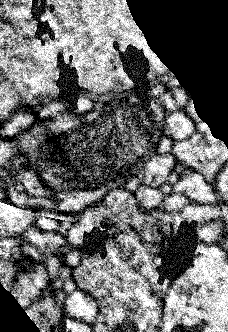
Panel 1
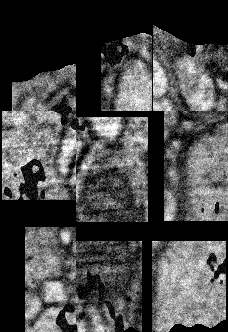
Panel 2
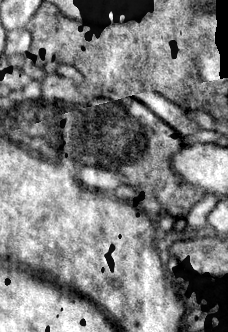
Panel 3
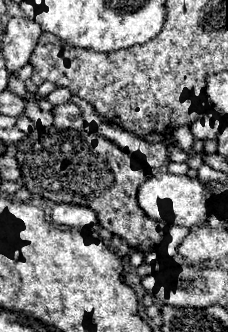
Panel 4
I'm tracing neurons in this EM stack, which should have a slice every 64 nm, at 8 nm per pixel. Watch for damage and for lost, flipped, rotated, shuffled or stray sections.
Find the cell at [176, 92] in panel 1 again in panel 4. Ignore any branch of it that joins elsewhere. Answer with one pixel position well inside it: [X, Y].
[7, 167]

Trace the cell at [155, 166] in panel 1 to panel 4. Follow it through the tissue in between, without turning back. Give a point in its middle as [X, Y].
[9, 106]

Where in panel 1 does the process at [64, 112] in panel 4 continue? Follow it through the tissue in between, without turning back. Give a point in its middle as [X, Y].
[145, 197]

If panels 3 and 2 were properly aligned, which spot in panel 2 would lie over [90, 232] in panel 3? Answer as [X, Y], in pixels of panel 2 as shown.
[221, 195]

